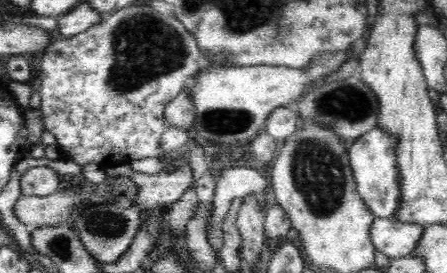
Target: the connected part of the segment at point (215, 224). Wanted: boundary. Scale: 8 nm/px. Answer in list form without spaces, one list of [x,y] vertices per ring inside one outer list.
[[[235,163],[225,169],[221,178],[216,182],[215,196],[213,199],[213,215],[210,216],[206,239],[213,247],[216,256],[223,247],[223,220],[229,214],[233,199],[249,196],[254,193],[267,191],[267,179],[260,170],[251,167],[240,167]]]

